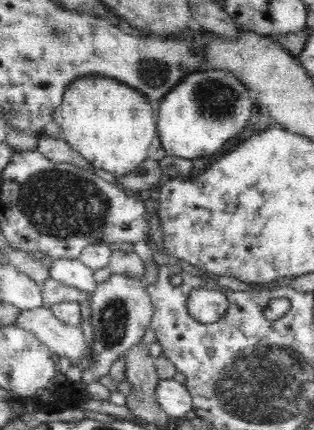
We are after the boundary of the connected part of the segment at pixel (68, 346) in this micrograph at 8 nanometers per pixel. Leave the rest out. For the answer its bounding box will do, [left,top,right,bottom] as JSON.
[17,308,92,366]

